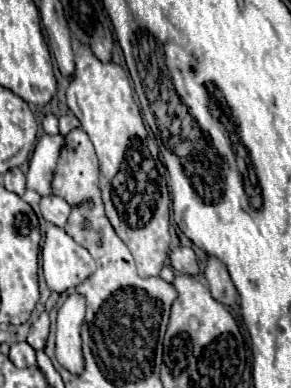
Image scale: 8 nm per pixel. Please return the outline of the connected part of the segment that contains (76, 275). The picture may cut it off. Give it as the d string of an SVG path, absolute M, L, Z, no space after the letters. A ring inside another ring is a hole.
M48 226L42 246L42 270L50 290L66 292L82 284L96 264L86 248L76 244L62 228Z

